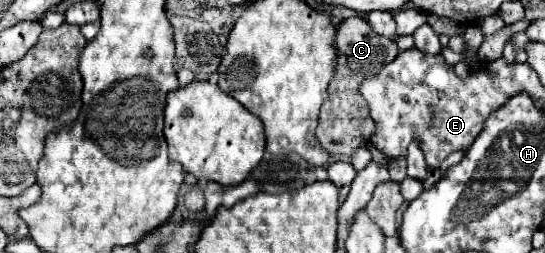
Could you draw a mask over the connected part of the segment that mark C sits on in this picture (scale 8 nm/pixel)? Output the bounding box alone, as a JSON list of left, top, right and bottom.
[317,16,399,156]

